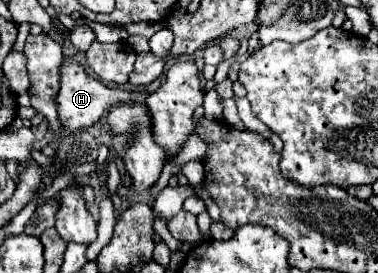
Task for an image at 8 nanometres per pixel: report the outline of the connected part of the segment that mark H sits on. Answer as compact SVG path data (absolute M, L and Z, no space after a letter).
M66 58L66 62L62 64L62 88L60 88L60 94L58 94L58 116L64 124L62 130L82 130L82 128L88 128L92 126L94 122L98 122L102 118L102 114L114 106L114 102L122 102L128 98L136 98L136 100L146 100L148 94L146 92L124 92L120 88L106 88L104 84L100 84L100 80L94 80L92 74L86 72L86 68L82 64L78 64L74 58Z

